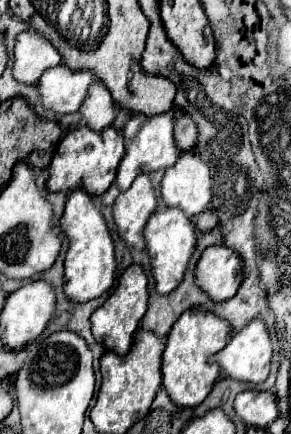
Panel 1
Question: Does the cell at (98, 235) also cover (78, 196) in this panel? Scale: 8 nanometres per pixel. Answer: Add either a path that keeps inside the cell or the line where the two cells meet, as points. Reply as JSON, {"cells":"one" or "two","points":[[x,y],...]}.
{"cells":"one","points":[[96,238],[85,221]]}

